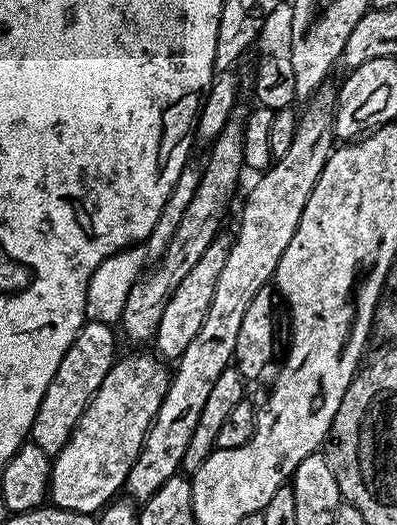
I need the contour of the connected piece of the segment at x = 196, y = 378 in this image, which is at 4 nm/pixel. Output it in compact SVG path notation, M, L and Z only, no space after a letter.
M324 83L306 102L307 110L298 118L292 143L287 154L272 164L262 174L263 177L247 193L243 201L243 214L239 217L239 234L233 237L229 251L229 259L225 259L225 267L221 267L221 279L217 279L217 291L213 291L213 303L209 303L209 311L205 315L205 323L201 323L201 331L193 335L193 343L185 347L185 351L177 359L179 370L171 373L171 386L167 389L165 399L157 411L155 421L147 433L145 443L133 463L127 476L125 493L128 498L142 503L148 501L159 490L161 483L176 476L180 472L185 459L185 447L189 447L189 439L197 428L197 419L201 419L201 411L205 408L209 390L221 371L225 371L234 362L237 335L241 331L241 323L245 319L245 310L253 303L253 295L261 291L275 276L277 263L281 263L281 255L285 255L285 247L289 247L289 239L293 239L293 231L297 231L297 223L301 223L301 211L305 211L305 203L309 203L309 195L321 175L327 160L331 158L332 149L336 148L335 135L335 103L337 100L336 86Z

